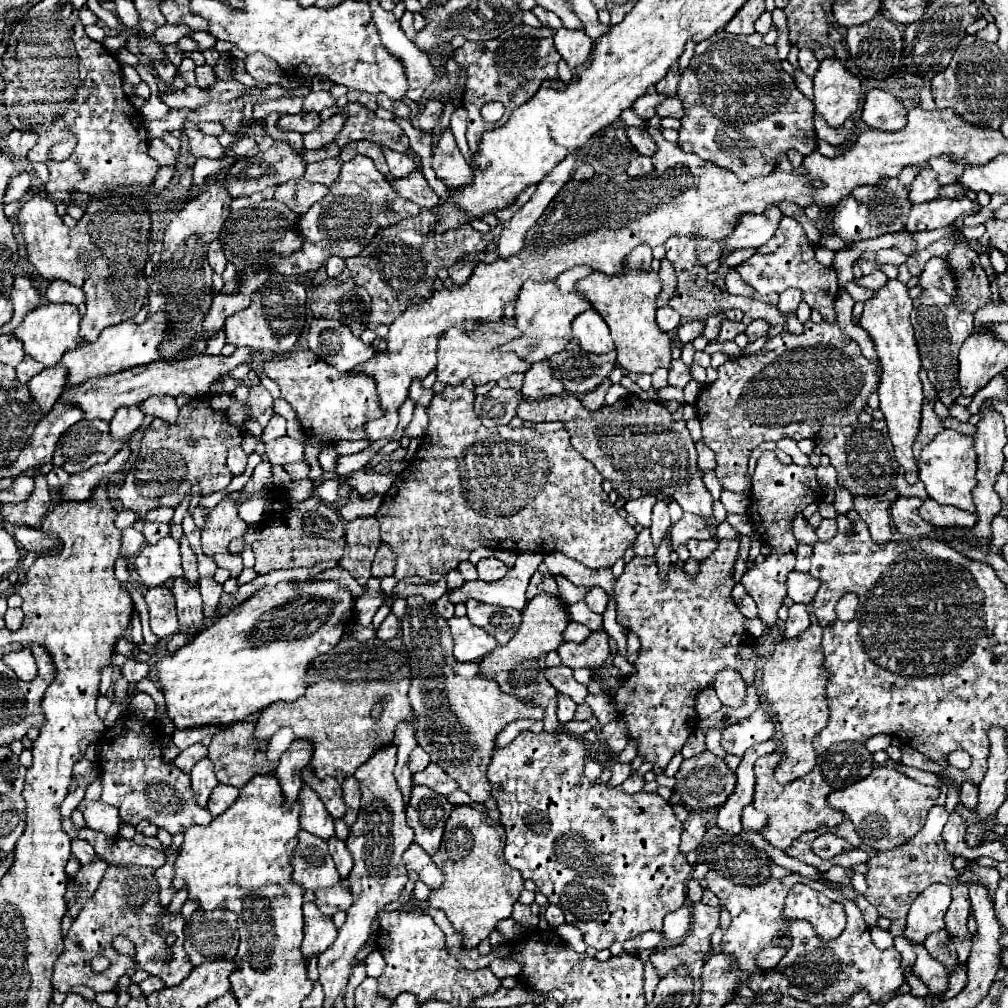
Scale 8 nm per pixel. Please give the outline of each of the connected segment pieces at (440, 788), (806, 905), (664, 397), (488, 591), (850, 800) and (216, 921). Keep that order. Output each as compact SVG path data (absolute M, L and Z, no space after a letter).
M429 764L423 772L413 774L413 784L427 786L443 796L449 796L451 792L457 790L457 782L453 778L449 778L439 766L433 766L433 764Z
M795 884L791 888L783 914L787 914L787 918L809 920L821 938L835 938L845 928L843 906L807 884Z
M668 385L660 390L657 390L657 395L662 402L676 400L680 403L685 403L684 392L681 388L676 388Z
M521 552L517 556L515 568L511 568L509 574L505 574L505 578L501 578L499 582L471 580L455 590L449 590L447 596L453 604L473 598L473 600L479 600L485 604L495 604L495 606L503 606L503 608L511 606L515 610L523 610L529 578L541 562L543 562L541 552Z
M879 766L867 778L853 782L841 790L835 790L827 796L831 808L843 812L855 826L861 842L875 848L875 850L889 850L891 846L903 844L905 840L913 838L921 826L925 824L927 810L937 804L939 788L919 784L917 780L897 772L895 768Z
M195 910L185 924L185 950L193 966L209 960L231 960L237 954L237 914L231 910Z

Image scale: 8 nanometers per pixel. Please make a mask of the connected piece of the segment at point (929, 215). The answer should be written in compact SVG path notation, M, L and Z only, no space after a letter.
M937 198L931 202L913 204L905 228L915 232L915 230L935 230L935 228L951 226L959 216L975 214L975 208L977 202L969 198L959 198L959 200Z

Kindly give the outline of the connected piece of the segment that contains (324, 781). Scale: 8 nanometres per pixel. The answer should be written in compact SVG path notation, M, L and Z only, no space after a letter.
M307 767L301 772L301 778L307 786L311 786L319 794L319 798L323 800L325 808L329 810L329 814L333 818L341 818L345 814L345 804L343 804L343 798L341 798L341 784L333 776L317 778Z

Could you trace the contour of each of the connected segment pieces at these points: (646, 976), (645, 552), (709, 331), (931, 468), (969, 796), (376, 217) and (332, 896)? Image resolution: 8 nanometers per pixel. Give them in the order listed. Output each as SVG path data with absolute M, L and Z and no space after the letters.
M645 962L645 972L643 972L643 990L645 990L645 1000L647 1000L647 1002L653 998L653 992L655 992L655 988L657 988L659 980L661 980L661 978L655 974L655 968L653 968L649 962Z
M643 528L639 532L639 536L635 538L635 542L631 544L631 548L635 550L635 556L655 556L655 546L651 542L649 536L649 528Z
M719 314L719 316L713 316L709 320L705 320L705 328L703 328L703 336L707 338L707 342L715 342L719 338L719 330L721 330L721 320L725 316Z
M943 430L939 432L919 456L919 478L925 484L927 494L939 504L951 504L965 512L973 512L975 504L971 498L973 488L977 486L975 480L975 452L973 452L973 438L961 434L957 430Z
M963 782L961 786L961 796L959 796L959 804L967 810L973 810L977 802L977 786L971 786L969 782Z
M357 156L343 164L341 174L335 184L329 186L327 198L319 200L313 208L309 208L301 220L299 228L305 236L305 244L297 254L291 254L287 258L275 258L271 266L275 272L291 276L291 274L303 274L309 270L317 270L325 264L329 256L341 256L349 258L359 254L359 250L377 234L377 230L387 228L389 224L395 224L403 218L417 216L421 208L405 198L399 198L395 190L391 190L385 176L373 166L371 158Z
M339 884L331 888L317 888L315 890L315 904L326 916L332 917L336 912L346 912L351 906L353 898L351 892Z

